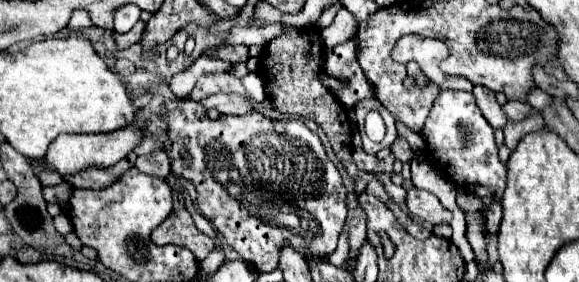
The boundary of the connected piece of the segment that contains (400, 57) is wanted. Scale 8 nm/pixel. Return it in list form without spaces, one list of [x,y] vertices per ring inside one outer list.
[[[404,35],[400,41],[396,41],[392,49],[392,59],[396,63],[408,63],[416,61],[420,63],[426,77],[436,83],[440,89],[462,89],[472,91],[472,83],[466,77],[446,75],[440,71],[440,61],[448,57],[448,47],[440,39],[432,37],[420,37],[420,35]]]

